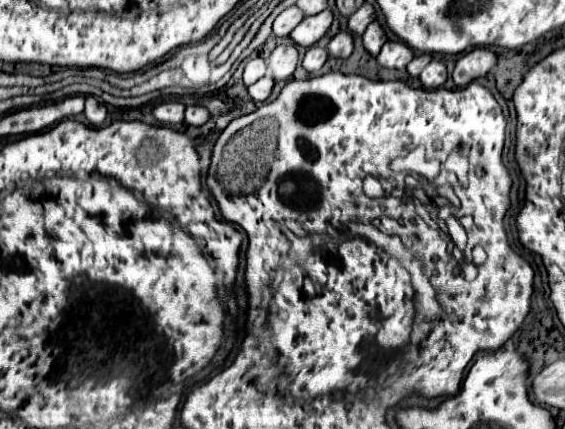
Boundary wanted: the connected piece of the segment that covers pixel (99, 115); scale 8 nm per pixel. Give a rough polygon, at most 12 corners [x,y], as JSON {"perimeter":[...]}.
{"perimeter":[[95,97],[85,101],[85,117],[91,125],[101,125],[107,109]]}

